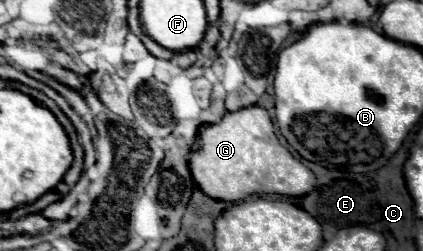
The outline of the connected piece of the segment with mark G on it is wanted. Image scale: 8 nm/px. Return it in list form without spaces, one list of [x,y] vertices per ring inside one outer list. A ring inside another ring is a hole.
[[[260,106],[228,112],[218,124],[202,126],[188,166],[200,190],[224,202],[236,202],[250,194],[306,196],[316,186],[316,176],[278,142],[272,120]]]

